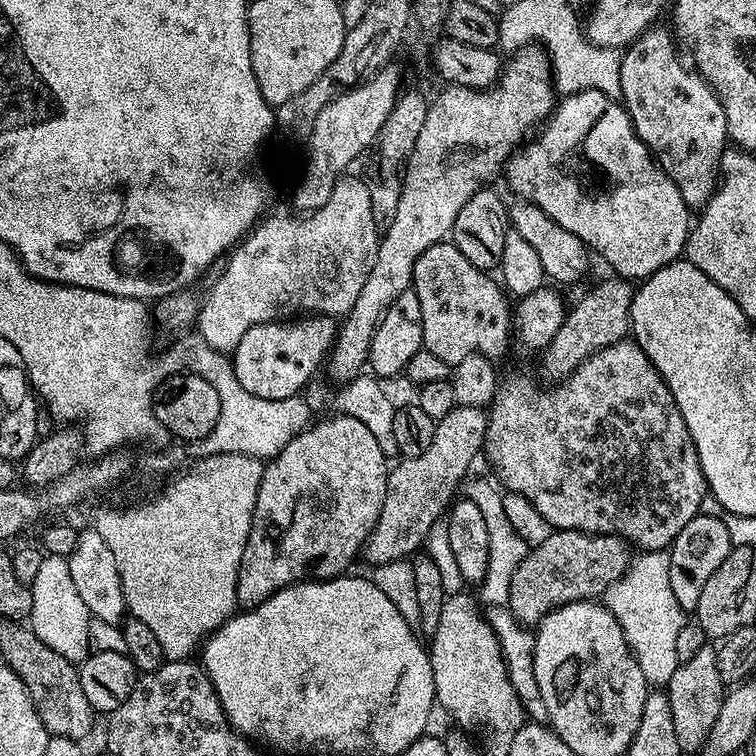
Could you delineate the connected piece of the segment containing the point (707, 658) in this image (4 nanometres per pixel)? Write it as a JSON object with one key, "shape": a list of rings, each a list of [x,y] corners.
{"shape":[[[705,646],[690,658],[690,662],[682,662],[674,670],[670,682],[666,685],[670,714],[674,714],[674,734],[678,738],[681,753],[699,753],[704,747],[710,730],[714,730],[714,722],[718,718],[718,710],[722,710],[722,702],[726,695],[724,679],[718,674],[716,648]]]}

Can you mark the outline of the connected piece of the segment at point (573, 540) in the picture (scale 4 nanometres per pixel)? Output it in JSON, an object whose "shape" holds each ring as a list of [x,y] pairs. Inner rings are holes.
{"shape":[[[552,530],[541,545],[529,547],[522,566],[514,572],[514,582],[510,582],[510,596],[506,607],[518,623],[525,626],[539,625],[555,608],[573,604],[579,600],[595,601],[603,597],[605,590],[626,571],[630,563],[630,545],[621,536],[602,536],[594,532],[574,530]]]}

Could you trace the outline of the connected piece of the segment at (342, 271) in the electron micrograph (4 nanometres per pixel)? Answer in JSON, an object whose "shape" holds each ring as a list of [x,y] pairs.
{"shape":[[[353,174],[336,181],[326,206],[307,214],[261,219],[231,249],[228,265],[203,297],[199,337],[214,350],[231,354],[242,334],[271,320],[323,314],[343,318],[354,306],[376,261],[381,233],[370,210],[370,190]]]}

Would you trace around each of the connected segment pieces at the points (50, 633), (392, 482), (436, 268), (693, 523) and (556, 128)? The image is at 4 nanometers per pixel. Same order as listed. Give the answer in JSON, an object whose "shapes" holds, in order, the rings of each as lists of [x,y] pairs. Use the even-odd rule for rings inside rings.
{"shapes":[[[[45,555],[37,577],[30,585],[32,590],[32,615],[30,627],[54,654],[62,654],[72,664],[79,665],[88,655],[88,639],[90,638],[90,622],[93,617],[78,594],[74,581],[70,578],[70,566],[62,556]]],[[[454,407],[446,418],[436,421],[434,439],[423,454],[418,454],[418,458],[405,456],[391,465],[382,514],[378,514],[378,522],[362,549],[363,559],[368,559],[370,565],[406,560],[425,547],[430,530],[441,523],[454,497],[461,491],[476,456],[478,460],[481,455],[488,418],[489,413],[482,408]]],[[[450,242],[430,246],[430,250],[426,250],[426,254],[418,258],[418,262],[414,262],[411,291],[418,294],[418,303],[422,306],[424,350],[454,366],[462,362],[462,358],[474,355],[497,358],[496,356],[502,355],[507,350],[508,344],[510,348],[510,341],[514,336],[514,312],[505,289],[488,276],[491,275],[485,269],[475,268],[470,262],[466,262],[465,256]]],[[[699,515],[686,522],[686,526],[682,526],[682,534],[674,538],[668,557],[670,558],[670,590],[684,613],[695,613],[698,598],[702,595],[702,589],[706,587],[706,578],[710,578],[710,574],[714,574],[714,570],[718,570],[718,566],[726,562],[733,547],[724,518]]],[[[598,89],[582,90],[581,93],[564,96],[553,108],[552,115],[548,117],[543,127],[535,133],[535,136],[536,140],[529,139],[506,165],[508,184],[520,195],[517,197],[521,201],[536,204],[551,220],[558,222],[558,226],[562,226],[565,230],[570,230],[570,234],[578,234],[580,241],[589,250],[595,255],[597,252],[616,271],[613,273],[617,277],[629,282],[643,282],[649,276],[653,276],[662,266],[673,264],[675,260],[679,260],[684,256],[684,243],[687,242],[690,231],[689,206],[682,198],[682,194],[678,192],[678,186],[674,186],[674,182],[664,173],[662,166],[649,152],[648,147],[638,138],[636,128],[632,125],[632,119],[628,116],[628,109],[624,107],[617,97],[607,96],[606,93]]]]}

